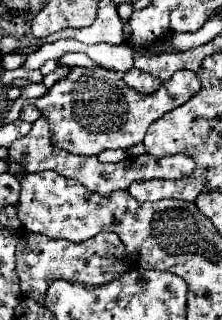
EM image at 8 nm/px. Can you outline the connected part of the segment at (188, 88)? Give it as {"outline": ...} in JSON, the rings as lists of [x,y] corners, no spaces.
{"outline":[[[73,67],[71,73],[65,79],[57,81],[47,91],[47,95],[43,95],[39,101],[35,101],[35,105],[43,111],[43,115],[51,123],[55,147],[69,151],[73,155],[99,155],[105,149],[129,149],[129,147],[141,143],[145,137],[145,131],[149,129],[149,125],[153,121],[157,121],[165,113],[173,111],[175,107],[183,105],[197,91],[199,91],[199,79],[193,71],[177,71],[177,73],[173,73],[171,79],[161,83],[159,91],[143,95],[143,93],[137,93],[135,89],[127,87],[123,77],[115,71],[101,69],[101,67]]]}

